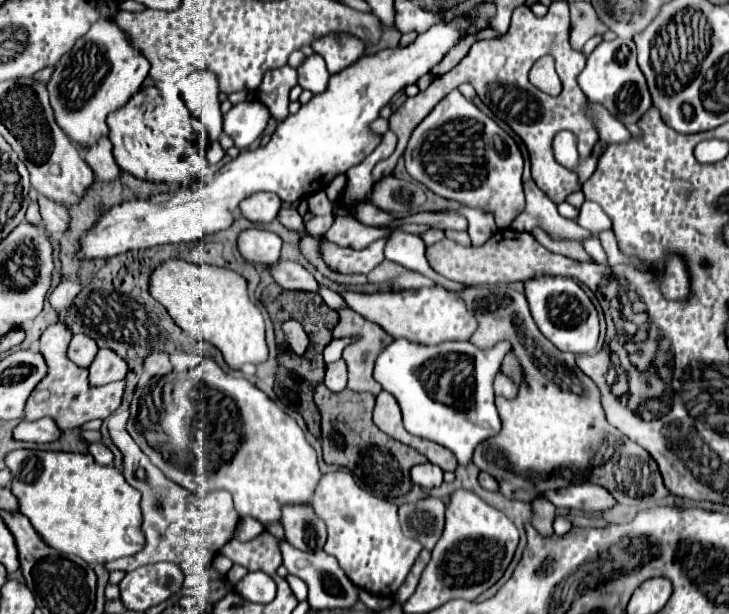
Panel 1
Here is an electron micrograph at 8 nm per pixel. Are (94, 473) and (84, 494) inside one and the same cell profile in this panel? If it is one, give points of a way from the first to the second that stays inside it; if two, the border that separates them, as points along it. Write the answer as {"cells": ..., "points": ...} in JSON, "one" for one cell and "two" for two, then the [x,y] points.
{"cells":"one","points":[[84,476]]}

